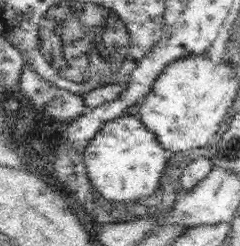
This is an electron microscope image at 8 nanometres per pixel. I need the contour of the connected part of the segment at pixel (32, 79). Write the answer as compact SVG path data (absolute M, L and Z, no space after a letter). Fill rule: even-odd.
M28 61L22 70L20 81L21 91L31 99L35 108L46 110L52 118L69 124L86 110L82 94L77 95L48 83Z

